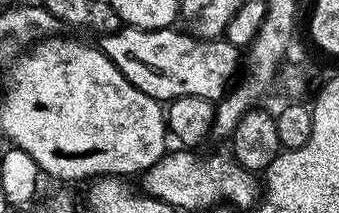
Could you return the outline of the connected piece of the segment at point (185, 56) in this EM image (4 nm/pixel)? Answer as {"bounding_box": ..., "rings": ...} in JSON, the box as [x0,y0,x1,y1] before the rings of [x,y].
{"bounding_box":[98,25,242,101],"rings":[[[127,25],[121,26],[120,30],[110,33],[109,35],[99,36],[98,46],[101,51],[103,51],[106,57],[110,57],[112,64],[119,69],[122,74],[126,76],[138,89],[142,89],[142,93],[149,95],[151,99],[157,101],[171,101],[177,99],[178,97],[206,97],[207,99],[213,101],[219,101],[228,94],[230,88],[233,86],[234,80],[237,78],[236,70],[241,70],[242,67],[242,51],[241,48],[230,45],[228,40],[221,37],[218,39],[201,39],[191,33],[185,33],[176,31],[175,26],[171,27],[159,27],[158,29],[150,29],[149,31],[145,27],[129,27]]]}

